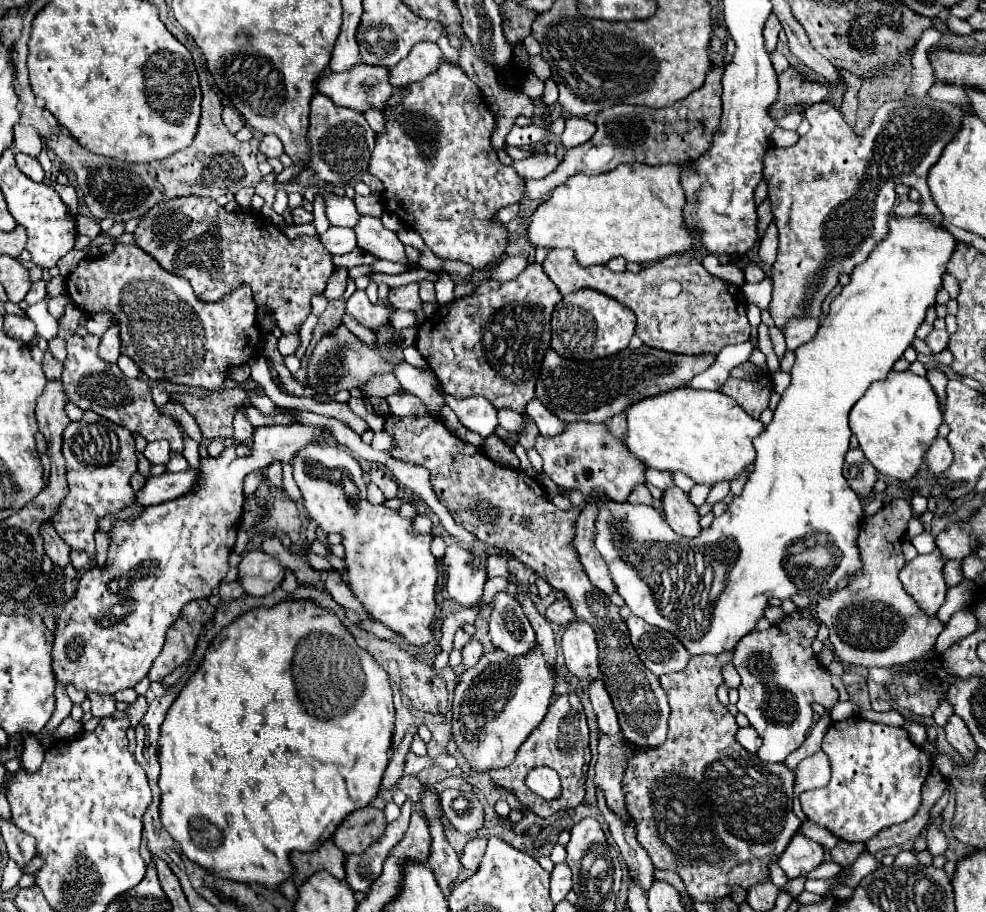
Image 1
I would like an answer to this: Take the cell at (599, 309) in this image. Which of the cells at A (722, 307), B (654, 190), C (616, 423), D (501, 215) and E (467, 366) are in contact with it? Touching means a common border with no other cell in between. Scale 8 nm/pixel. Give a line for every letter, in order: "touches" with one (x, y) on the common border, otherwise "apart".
A: touches (610, 297)
B: apart
C: apart
D: apart
E: touches (551, 319)

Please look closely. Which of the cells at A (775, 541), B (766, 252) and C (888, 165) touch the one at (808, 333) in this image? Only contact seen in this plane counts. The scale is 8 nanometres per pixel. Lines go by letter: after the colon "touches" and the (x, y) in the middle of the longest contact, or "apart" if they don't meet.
A: touches (811, 339)
B: apart
C: touches (799, 318)

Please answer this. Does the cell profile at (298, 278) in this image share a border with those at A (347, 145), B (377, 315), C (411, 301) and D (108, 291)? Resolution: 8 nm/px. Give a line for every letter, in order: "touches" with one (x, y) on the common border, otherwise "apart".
A: apart
B: apart
C: apart
D: touches (190, 282)

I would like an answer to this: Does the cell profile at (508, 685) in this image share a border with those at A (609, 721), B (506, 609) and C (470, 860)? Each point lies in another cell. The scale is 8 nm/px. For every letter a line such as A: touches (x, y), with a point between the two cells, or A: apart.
A: apart
B: touches (518, 656)
C: apart

